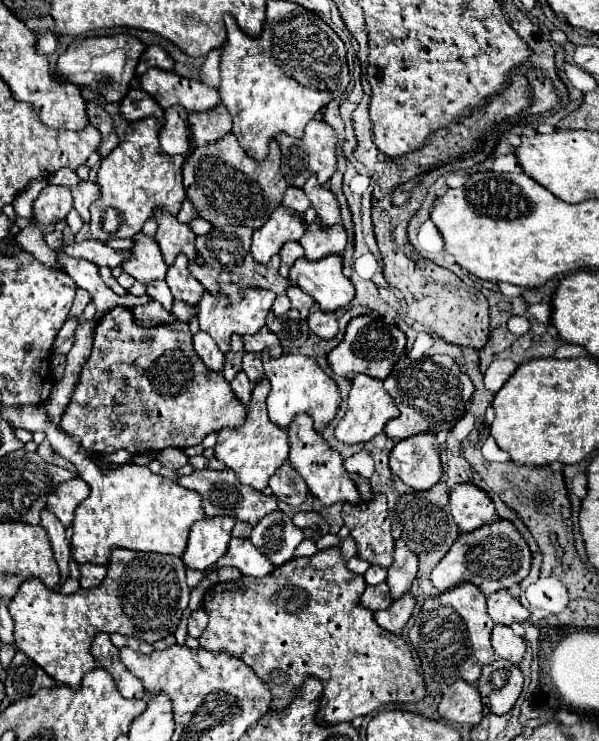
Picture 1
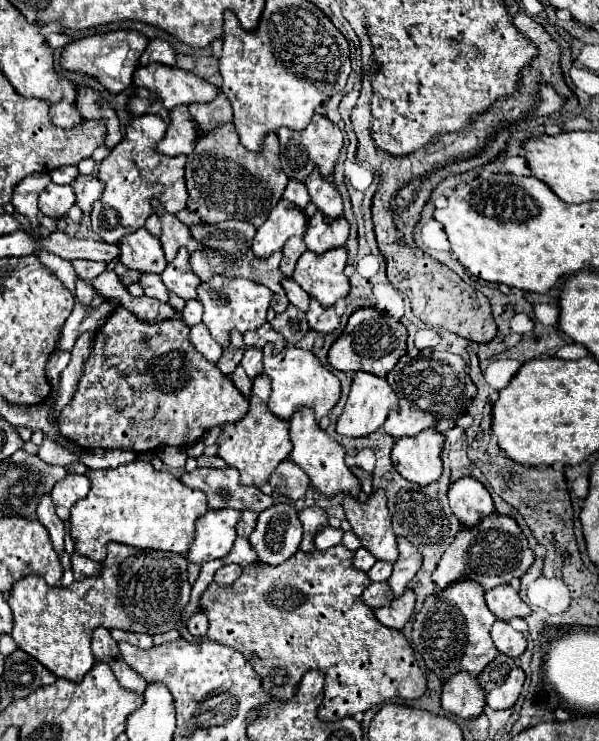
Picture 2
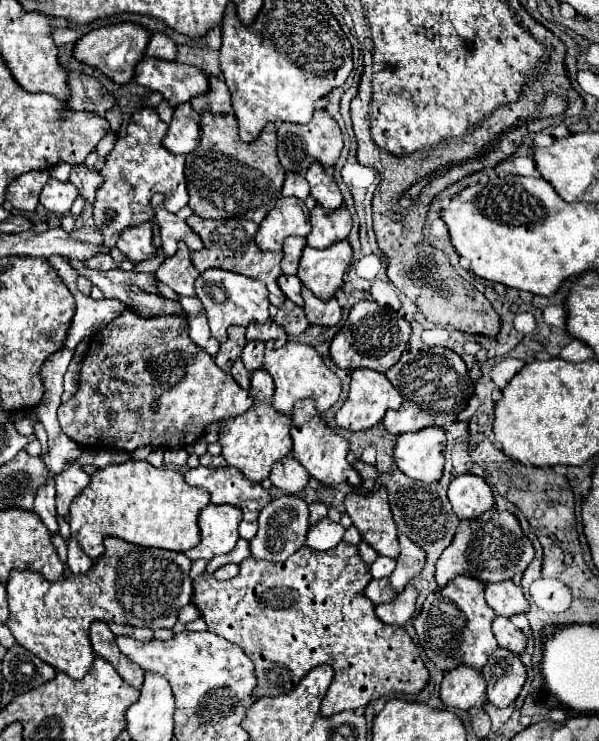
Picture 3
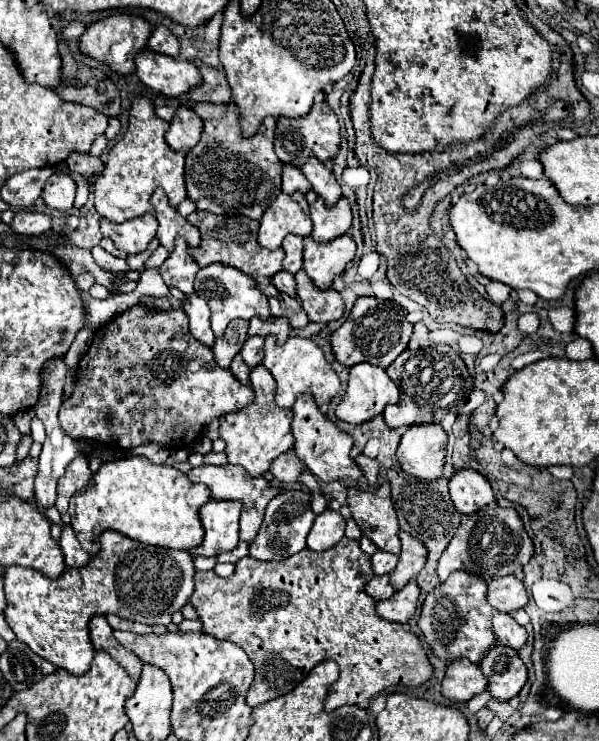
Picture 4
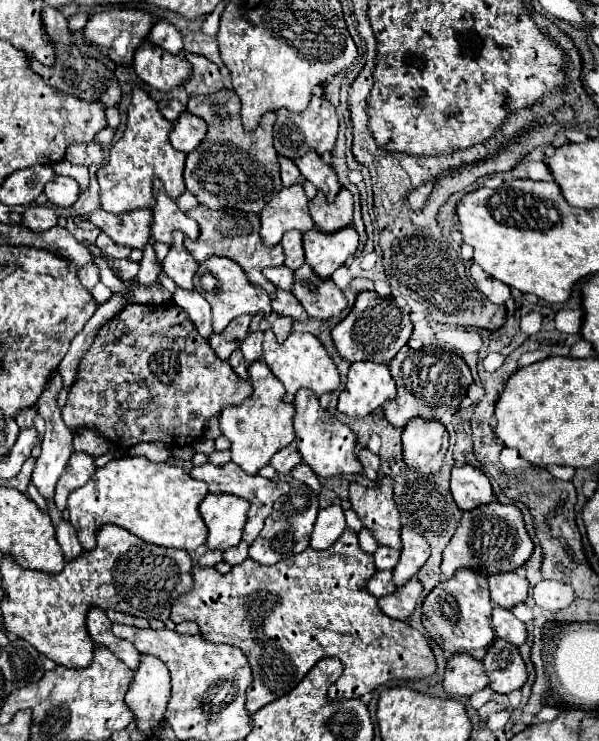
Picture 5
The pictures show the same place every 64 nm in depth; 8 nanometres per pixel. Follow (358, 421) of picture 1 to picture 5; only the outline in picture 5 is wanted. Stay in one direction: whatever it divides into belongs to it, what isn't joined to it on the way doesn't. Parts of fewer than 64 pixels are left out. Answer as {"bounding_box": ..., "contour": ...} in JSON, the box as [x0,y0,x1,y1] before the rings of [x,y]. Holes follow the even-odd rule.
{"bounding_box":[338,360,396,418],"contour":[[[360,360],[360,362],[350,364],[346,388],[344,388],[344,392],[340,392],[340,398],[338,398],[338,412],[344,412],[354,418],[362,418],[362,416],[374,412],[386,400],[394,400],[394,398],[396,398],[396,384],[394,384],[394,378],[392,378],[388,366],[376,364],[370,360]]]}

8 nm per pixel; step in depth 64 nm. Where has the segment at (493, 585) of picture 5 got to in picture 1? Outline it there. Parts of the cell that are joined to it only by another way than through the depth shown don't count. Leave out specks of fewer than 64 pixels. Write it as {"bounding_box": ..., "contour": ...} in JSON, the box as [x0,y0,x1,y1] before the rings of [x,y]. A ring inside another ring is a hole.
{"bounding_box":[488,590,530,626],"contour":[[[500,590],[488,596],[488,614],[496,624],[506,626],[510,626],[512,622],[526,622],[530,618],[528,608],[524,608],[520,600],[514,598],[508,590]]]}

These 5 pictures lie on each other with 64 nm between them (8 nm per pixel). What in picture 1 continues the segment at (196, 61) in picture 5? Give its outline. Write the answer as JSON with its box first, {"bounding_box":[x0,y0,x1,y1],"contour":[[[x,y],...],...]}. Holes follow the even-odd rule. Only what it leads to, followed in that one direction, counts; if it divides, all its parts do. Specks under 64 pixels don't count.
{"bounding_box":[188,104,232,148],"contour":[[[218,104],[212,112],[188,112],[188,124],[192,132],[192,148],[196,148],[230,132],[232,116],[228,116],[224,104]]]}

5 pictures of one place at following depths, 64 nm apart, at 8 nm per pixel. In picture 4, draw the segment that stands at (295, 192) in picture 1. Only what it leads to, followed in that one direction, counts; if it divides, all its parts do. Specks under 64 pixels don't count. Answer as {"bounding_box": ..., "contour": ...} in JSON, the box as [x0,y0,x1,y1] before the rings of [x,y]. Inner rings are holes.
{"bounding_box":[282,164,310,194],"contour":[[[284,164],[284,168],[282,168],[282,192],[292,194],[292,192],[300,190],[300,192],[306,194],[308,188],[310,188],[310,184],[308,184],[308,180],[304,178],[304,174],[302,174],[296,166]]]}

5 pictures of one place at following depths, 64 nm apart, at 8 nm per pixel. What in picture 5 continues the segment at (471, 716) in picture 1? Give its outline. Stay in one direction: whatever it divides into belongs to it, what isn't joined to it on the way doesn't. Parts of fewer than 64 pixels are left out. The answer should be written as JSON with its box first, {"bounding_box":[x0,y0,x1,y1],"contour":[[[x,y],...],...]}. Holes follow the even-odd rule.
{"bounding_box":[444,652,488,696],"contour":[[[466,652],[450,656],[444,674],[444,688],[452,696],[472,696],[476,690],[488,686],[488,676],[484,672],[482,660],[468,656]]]}

